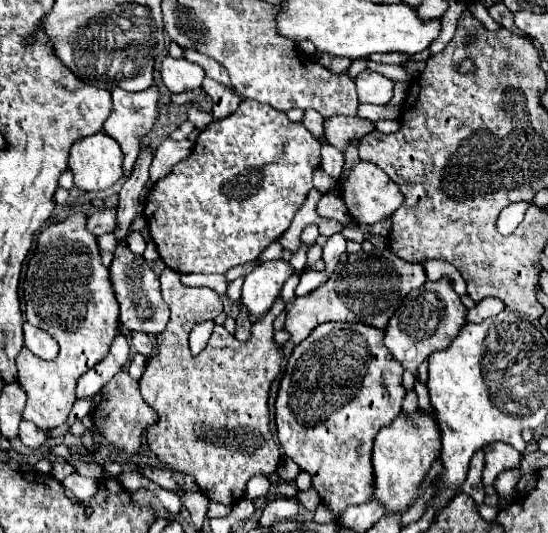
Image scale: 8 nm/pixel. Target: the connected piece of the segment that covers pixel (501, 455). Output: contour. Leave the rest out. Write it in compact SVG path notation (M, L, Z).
M492 442L482 448L486 462L482 472L483 485L492 485L496 476L503 470L516 470L520 468L522 454L514 450L510 444Z

